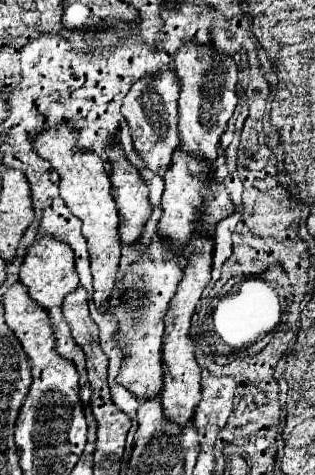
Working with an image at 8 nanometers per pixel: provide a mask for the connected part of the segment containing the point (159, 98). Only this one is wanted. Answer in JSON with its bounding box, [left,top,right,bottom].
[121,68,181,174]

